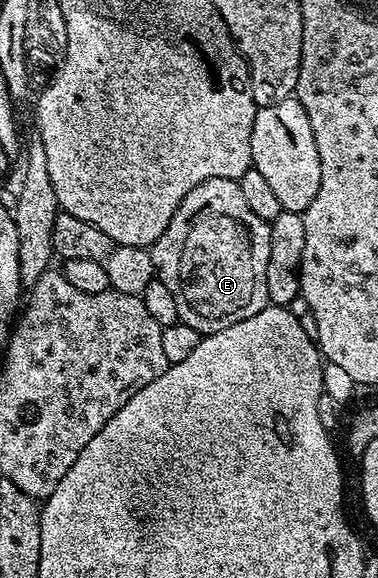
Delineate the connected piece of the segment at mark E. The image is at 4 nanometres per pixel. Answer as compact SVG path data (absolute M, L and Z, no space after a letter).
M210 178L194 186L194 190L182 198L178 210L174 210L174 218L170 218L166 230L162 230L162 238L153 242L150 251L156 279L174 294L179 323L194 326L201 334L226 330L226 326L234 326L234 322L242 322L242 318L251 318L258 310L269 307L266 262L270 262L270 224L250 210L239 180Z

